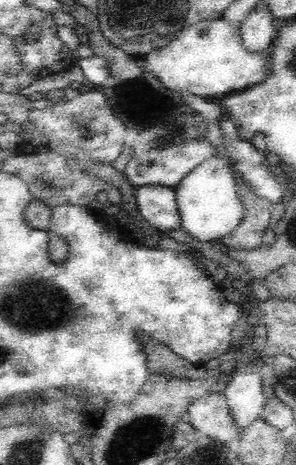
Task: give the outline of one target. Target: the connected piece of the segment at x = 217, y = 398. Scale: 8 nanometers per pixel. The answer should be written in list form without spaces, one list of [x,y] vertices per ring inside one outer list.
[[[209,392],[195,398],[187,410],[186,421],[198,434],[215,440],[230,440],[241,432],[230,415],[223,392]]]

